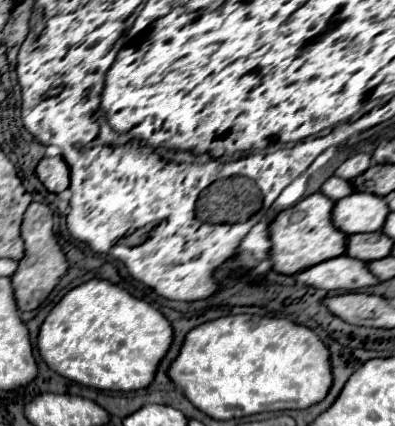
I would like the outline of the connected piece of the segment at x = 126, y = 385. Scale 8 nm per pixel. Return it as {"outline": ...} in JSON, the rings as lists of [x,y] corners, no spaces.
{"outline":[[[92,279],[72,289],[68,295],[64,295],[62,301],[50,311],[50,315],[42,323],[38,335],[40,355],[50,369],[86,387],[122,393],[146,389],[154,381],[156,369],[164,359],[164,355],[168,353],[170,345],[172,345],[172,327],[168,319],[146,301],[132,297],[122,287],[112,285],[104,279]]]}

